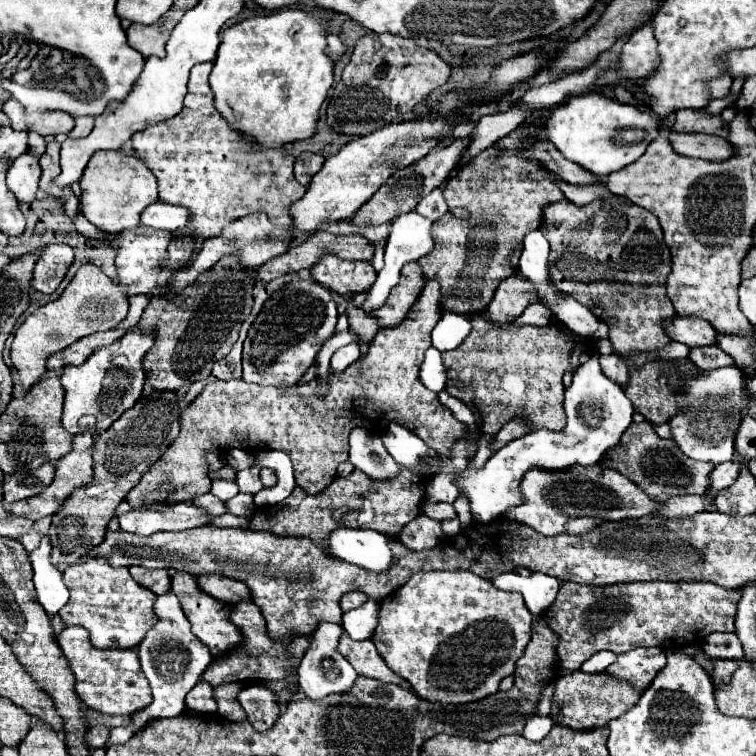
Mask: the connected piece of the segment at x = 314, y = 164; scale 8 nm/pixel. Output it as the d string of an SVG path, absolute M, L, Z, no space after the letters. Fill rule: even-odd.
M313 152L299 154L297 160L295 160L295 178L297 178L297 182L307 186L311 182L311 178L315 176L315 172L321 170L323 162L325 162L325 156L321 156L321 154L313 154Z

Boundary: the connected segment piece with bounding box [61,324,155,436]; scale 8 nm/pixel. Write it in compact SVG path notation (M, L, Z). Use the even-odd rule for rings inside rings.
M139 324L129 328L121 340L109 344L107 348L97 348L97 352L85 360L81 366L67 366L61 376L61 384L65 388L65 404L63 404L63 426L69 434L97 434L107 430L127 408L135 404L141 396L145 384L145 368L143 358L147 350L153 346L155 330L141 328Z

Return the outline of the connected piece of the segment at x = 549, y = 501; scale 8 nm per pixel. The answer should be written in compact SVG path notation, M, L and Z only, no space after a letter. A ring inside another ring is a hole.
M741 460L721 462L709 474L709 488L703 494L673 496L663 506L651 496L645 496L645 492L641 492L641 488L637 488L627 476L621 476L621 472L613 468L601 468L601 464L591 464L589 468L577 464L561 472L545 472L541 468L531 468L529 472L525 472L519 484L523 502L519 506L505 510L503 516L507 520L521 522L545 536L557 536L563 532L585 534L609 520L619 522L625 518L643 518L651 514L659 514L665 518L689 518L711 508L717 492L721 492L723 488L731 486L737 480L739 468Z

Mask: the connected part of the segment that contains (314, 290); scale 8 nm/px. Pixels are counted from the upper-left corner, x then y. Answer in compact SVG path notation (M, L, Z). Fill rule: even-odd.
M293 280L275 292L249 328L243 346L243 380L261 386L295 386L315 362L323 342L335 332L337 304L327 288L313 280Z

